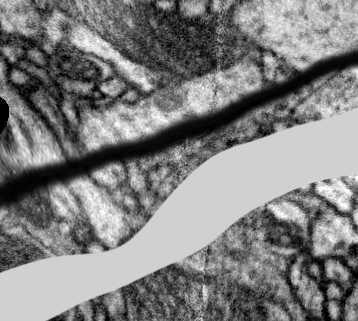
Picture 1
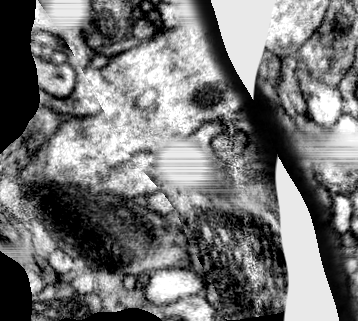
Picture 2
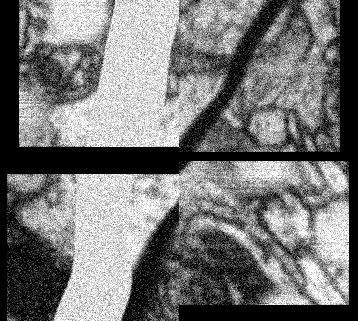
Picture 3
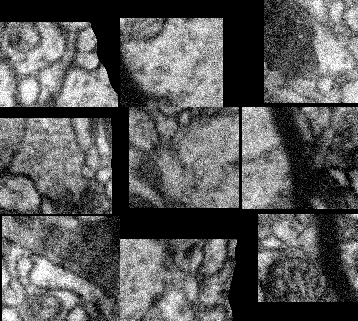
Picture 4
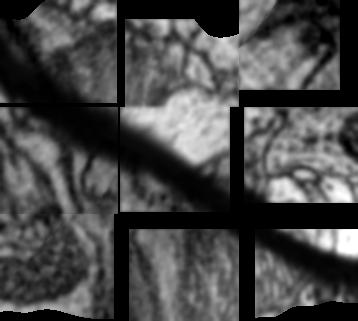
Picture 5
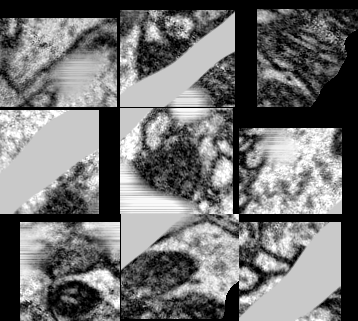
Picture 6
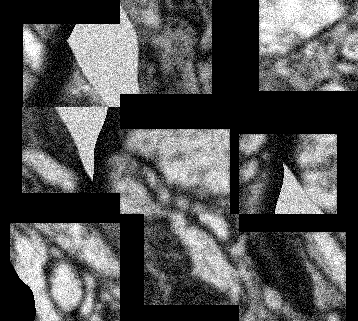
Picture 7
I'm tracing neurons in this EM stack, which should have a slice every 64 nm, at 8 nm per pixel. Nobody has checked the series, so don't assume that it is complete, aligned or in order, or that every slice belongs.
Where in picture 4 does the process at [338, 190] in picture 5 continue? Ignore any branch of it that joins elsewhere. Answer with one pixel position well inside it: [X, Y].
[16, 193]

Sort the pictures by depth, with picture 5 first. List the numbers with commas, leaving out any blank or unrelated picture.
5, 7, 1, 4, 3, 2, 6

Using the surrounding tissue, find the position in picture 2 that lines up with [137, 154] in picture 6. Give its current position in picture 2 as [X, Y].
[134, 200]

